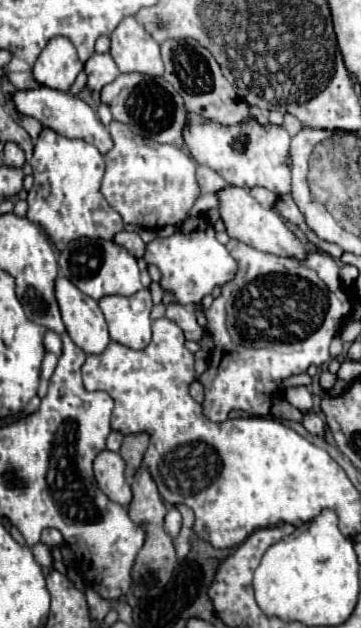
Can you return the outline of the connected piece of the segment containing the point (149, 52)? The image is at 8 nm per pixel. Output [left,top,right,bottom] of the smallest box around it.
[110,16,164,76]

